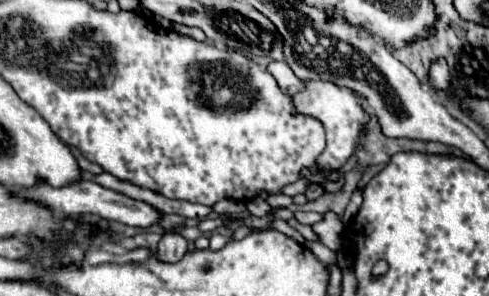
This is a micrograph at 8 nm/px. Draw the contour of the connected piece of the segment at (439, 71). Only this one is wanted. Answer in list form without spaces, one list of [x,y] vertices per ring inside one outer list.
[[[443,59],[433,63],[431,67],[431,85],[437,89],[449,87],[449,69],[447,69],[447,63],[443,63]]]

